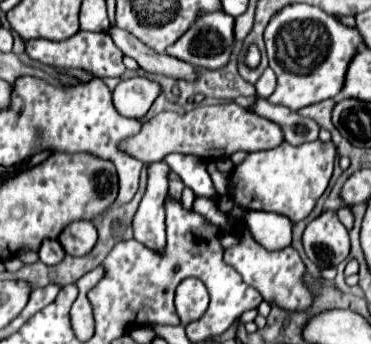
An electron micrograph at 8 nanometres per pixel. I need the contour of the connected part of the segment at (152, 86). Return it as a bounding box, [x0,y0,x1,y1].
[113,76,161,118]

